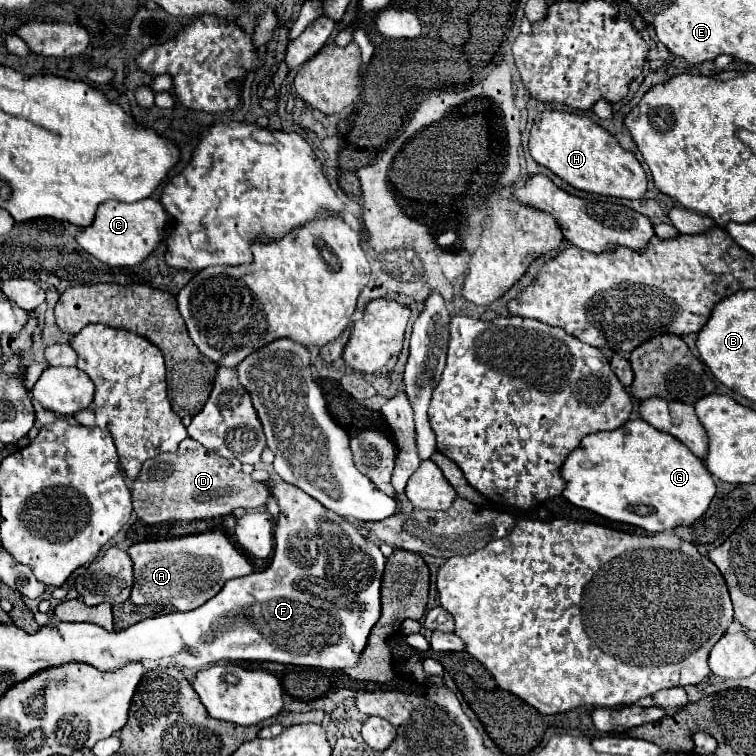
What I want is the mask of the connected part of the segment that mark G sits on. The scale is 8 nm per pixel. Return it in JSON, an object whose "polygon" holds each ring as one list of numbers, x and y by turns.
{"polygon":[[630,419,614,431,590,433,580,441,580,445,566,457,564,465,560,467,560,475,566,481,562,495,576,507,598,513,610,521,628,523,650,533,658,533,678,525,690,525,708,509,716,493,716,485,712,475,702,465,702,459,690,453,690,449,680,445,680,441,676,441,672,435,654,429,644,419]]}

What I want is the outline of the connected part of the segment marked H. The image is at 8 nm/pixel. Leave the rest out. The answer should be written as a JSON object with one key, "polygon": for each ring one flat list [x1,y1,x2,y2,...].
{"polygon":[[544,111,530,129,530,155,568,185,598,195,640,199,646,193,646,173,634,153,624,151,616,137,582,113]]}

